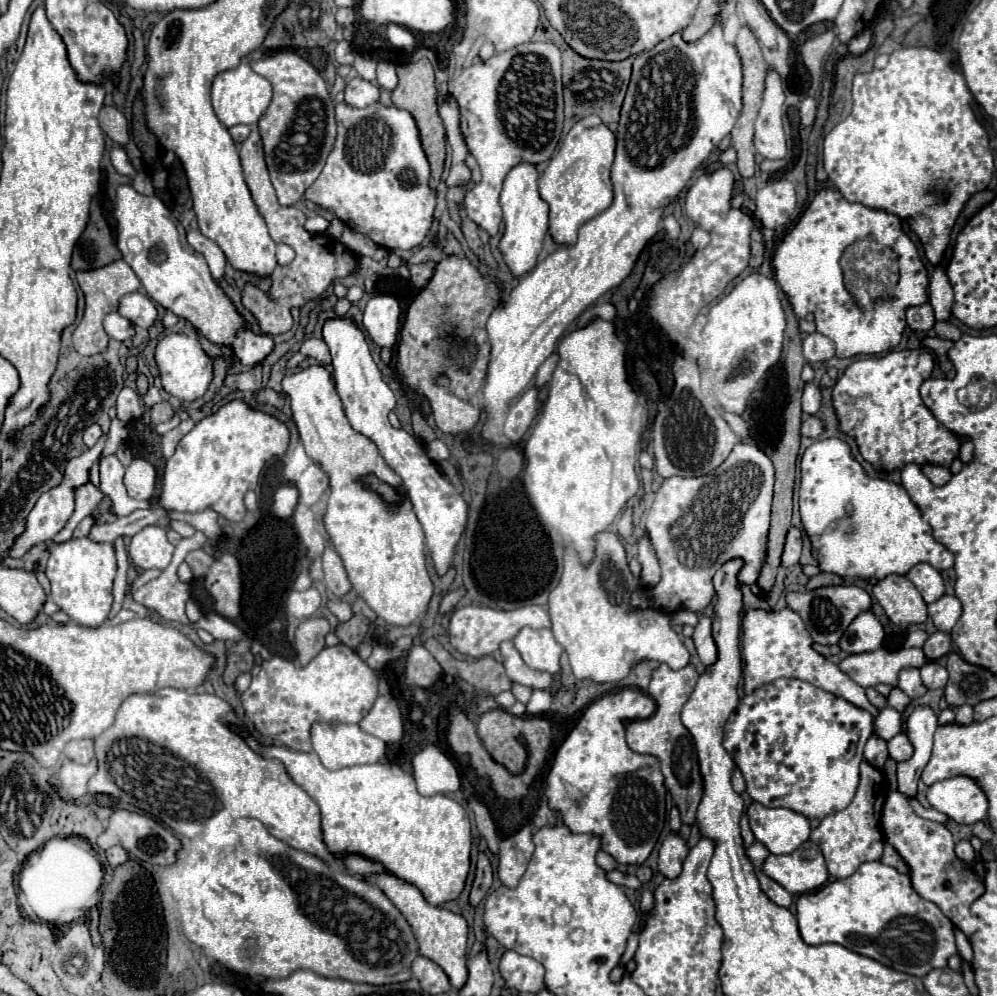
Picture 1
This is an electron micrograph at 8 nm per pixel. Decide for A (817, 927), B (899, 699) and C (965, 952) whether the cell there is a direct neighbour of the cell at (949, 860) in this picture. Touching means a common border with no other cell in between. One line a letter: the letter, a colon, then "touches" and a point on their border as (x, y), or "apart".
A: touches (930, 901)
B: apart
C: touches (962, 932)

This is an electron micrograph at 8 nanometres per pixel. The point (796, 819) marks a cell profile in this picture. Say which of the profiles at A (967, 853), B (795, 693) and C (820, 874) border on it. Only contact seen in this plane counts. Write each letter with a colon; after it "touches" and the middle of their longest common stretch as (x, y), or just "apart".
A: apart
B: touches (782, 807)
C: touches (790, 852)

